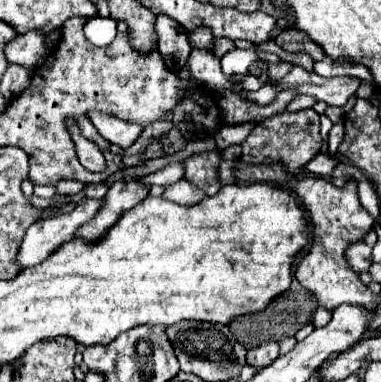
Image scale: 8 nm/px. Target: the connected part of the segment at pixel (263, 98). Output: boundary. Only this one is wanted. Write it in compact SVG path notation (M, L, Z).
M267 80L267 84L265 84L263 88L259 88L257 92L241 92L241 94L247 94L249 98L255 98L257 104L269 104L269 102L275 98L277 92L279 92L279 90L275 90L275 88L271 86L271 80Z

